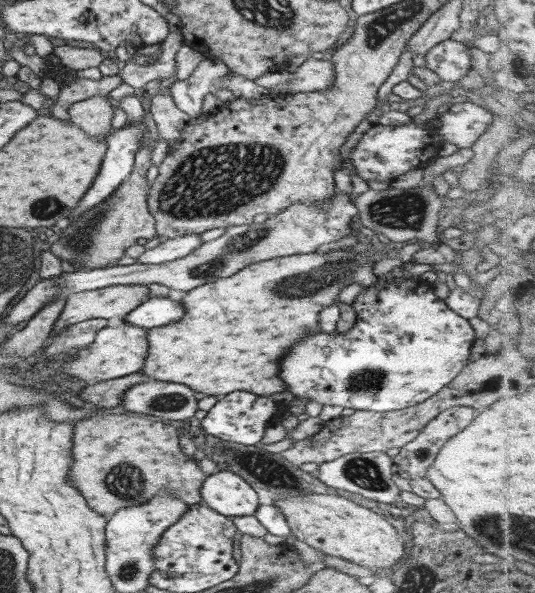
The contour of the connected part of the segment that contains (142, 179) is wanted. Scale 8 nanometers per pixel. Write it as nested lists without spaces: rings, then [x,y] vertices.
[[[143,144],[135,154],[134,166],[129,177],[105,201],[95,204],[77,221],[67,227],[57,227],[57,235],[51,240],[50,251],[64,264],[76,265],[81,269],[115,266],[125,257],[125,250],[137,239],[158,237],[155,218],[148,210],[147,171],[151,167],[153,144]]]

